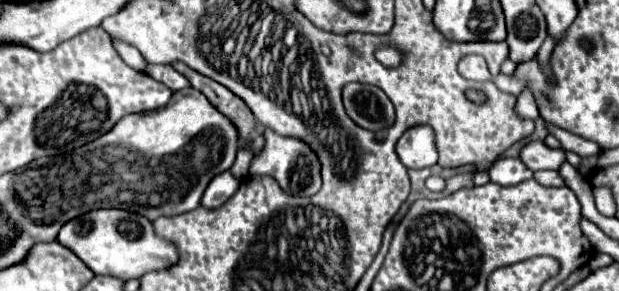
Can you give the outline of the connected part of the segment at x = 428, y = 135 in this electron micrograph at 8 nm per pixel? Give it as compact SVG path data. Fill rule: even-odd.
M428 125L410 127L398 141L396 153L408 169L424 169L438 161L434 131Z

